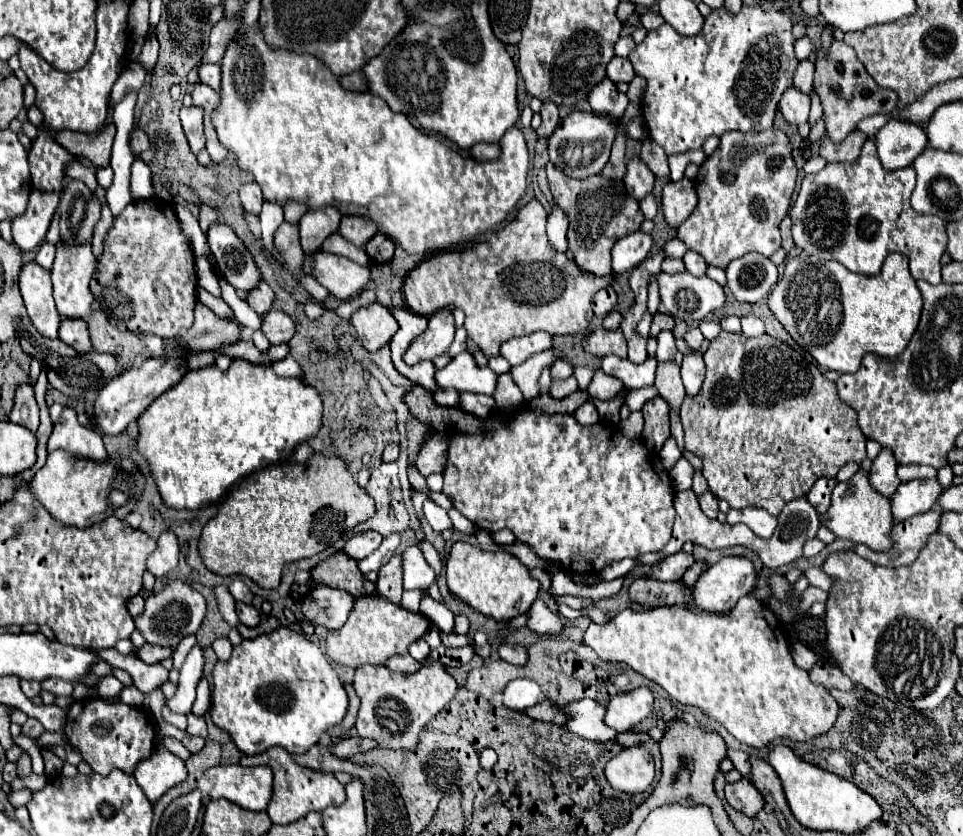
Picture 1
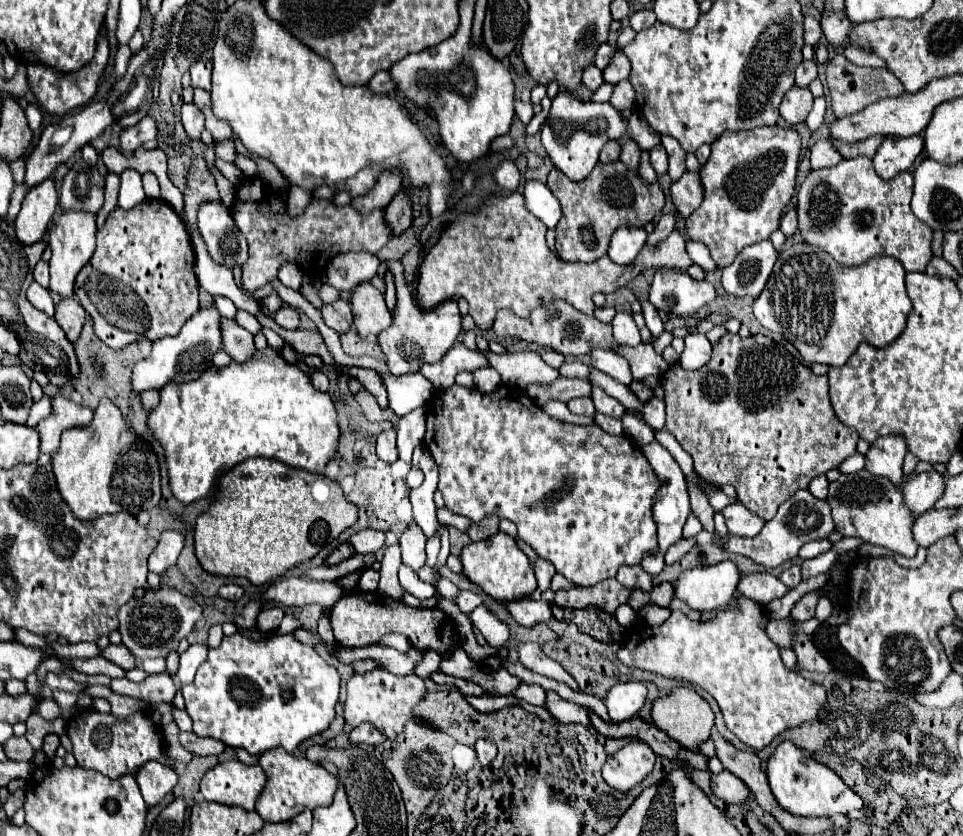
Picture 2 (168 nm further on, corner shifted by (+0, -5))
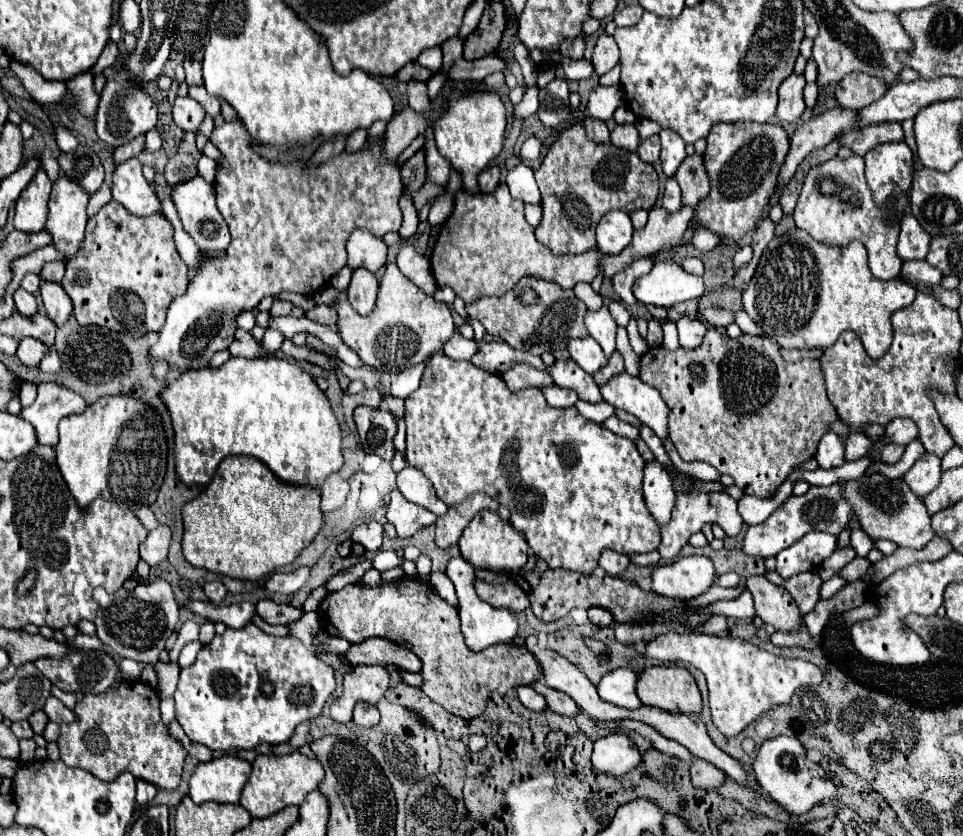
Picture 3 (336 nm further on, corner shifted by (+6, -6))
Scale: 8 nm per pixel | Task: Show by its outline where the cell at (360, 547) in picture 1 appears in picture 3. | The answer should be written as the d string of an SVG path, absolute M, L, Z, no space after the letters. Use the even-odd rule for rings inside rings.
M374 521L364 523L364 525L354 529L352 541L360 543L368 551L376 551L382 545L382 527L378 523L374 523ZM374 529L378 529L378 531L374 531Z

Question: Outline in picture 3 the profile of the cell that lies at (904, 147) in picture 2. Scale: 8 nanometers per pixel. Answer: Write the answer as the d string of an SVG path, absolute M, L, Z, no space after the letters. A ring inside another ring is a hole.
M904 141L882 143L864 155L866 161L866 181L878 205L896 197L898 219L904 215L906 193L912 181L912 151Z

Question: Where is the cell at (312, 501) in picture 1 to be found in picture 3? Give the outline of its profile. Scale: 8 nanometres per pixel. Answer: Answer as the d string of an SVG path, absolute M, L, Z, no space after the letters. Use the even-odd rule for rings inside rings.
M246 455L226 457L220 463L214 479L200 493L200 497L182 507L184 557L190 565L208 569L212 573L222 573L242 581L260 581L262 577L274 573L276 569L290 565L300 555L300 551L306 545L310 545L324 529L320 499L322 495L318 489L308 485L284 483L264 463L254 461L252 457Z

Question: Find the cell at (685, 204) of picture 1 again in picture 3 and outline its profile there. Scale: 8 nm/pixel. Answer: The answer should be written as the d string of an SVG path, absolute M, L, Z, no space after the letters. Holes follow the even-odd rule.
M700 155L686 157L674 177L682 189L682 205L684 207L694 209L696 203L700 199L704 199L704 195L708 195L708 191L710 191L708 175L704 171L704 163L702 163Z

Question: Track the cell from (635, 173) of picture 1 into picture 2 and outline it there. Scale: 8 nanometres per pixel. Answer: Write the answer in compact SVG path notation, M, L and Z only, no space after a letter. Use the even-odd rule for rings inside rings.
M626 140L622 144L622 152L620 152L620 160L630 168L630 170L638 170L638 162L640 162L640 146L634 140Z

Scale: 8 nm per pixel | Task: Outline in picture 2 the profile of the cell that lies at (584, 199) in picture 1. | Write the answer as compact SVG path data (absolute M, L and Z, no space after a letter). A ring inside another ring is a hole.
M620 160L608 164L598 162L582 182L572 182L560 170L552 170L546 186L562 206L562 218L556 226L556 252L564 262L594 262L606 254L610 236L618 226L630 224L642 228L664 208L660 184L644 182L640 174L630 172Z

